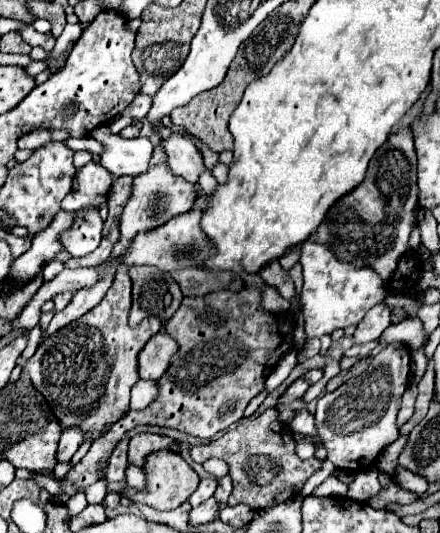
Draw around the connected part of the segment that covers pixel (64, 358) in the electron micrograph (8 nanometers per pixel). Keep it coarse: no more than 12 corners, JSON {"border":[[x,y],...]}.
{"border":[[128,272],[24,366],[62,430],[98,440],[130,410]]}

